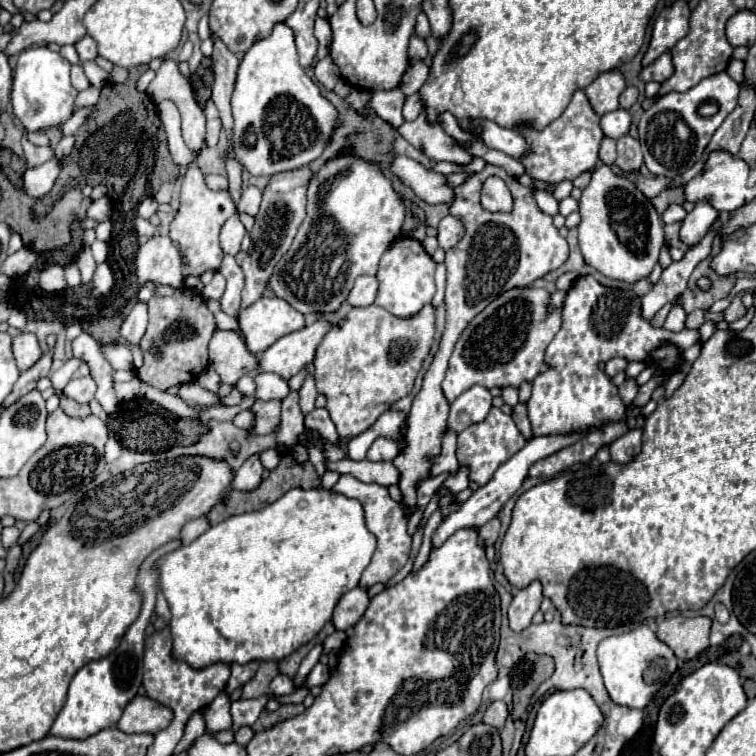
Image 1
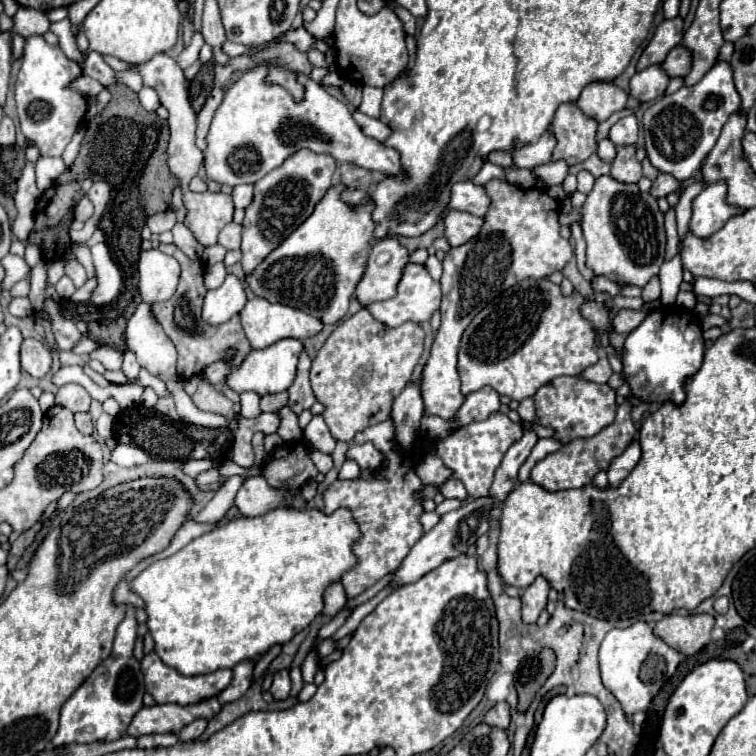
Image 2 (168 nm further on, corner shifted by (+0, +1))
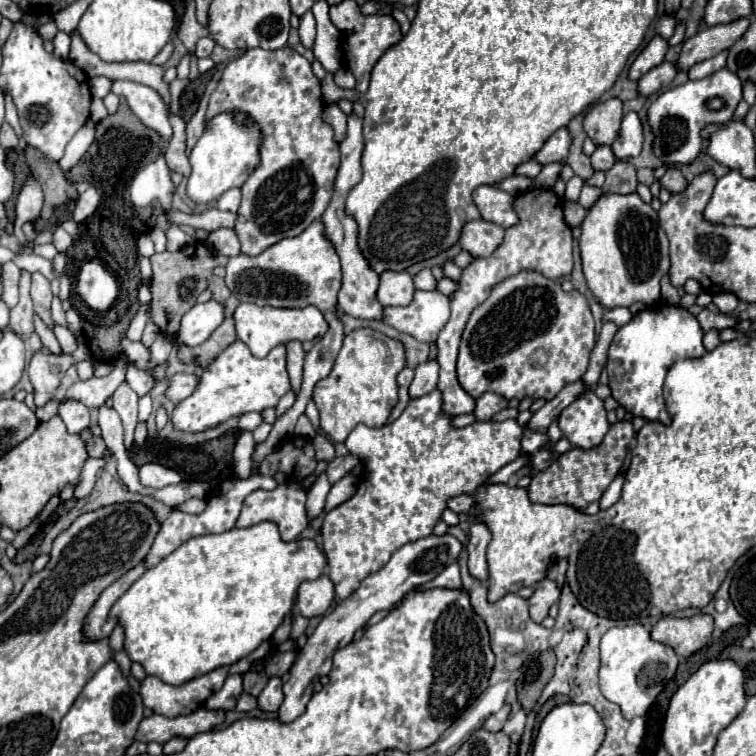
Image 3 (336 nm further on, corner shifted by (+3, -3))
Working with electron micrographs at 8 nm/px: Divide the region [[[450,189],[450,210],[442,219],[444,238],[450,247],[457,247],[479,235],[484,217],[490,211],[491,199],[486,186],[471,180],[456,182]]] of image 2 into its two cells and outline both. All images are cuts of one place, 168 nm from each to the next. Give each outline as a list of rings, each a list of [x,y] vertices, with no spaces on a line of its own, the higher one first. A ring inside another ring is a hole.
[[[471,180],[456,182],[451,189],[450,209],[461,210],[473,216],[486,217],[490,211],[491,199],[486,186]]]
[[[450,209],[442,221],[444,223],[444,238],[447,239],[448,245],[457,247],[479,235],[483,229],[484,217]]]

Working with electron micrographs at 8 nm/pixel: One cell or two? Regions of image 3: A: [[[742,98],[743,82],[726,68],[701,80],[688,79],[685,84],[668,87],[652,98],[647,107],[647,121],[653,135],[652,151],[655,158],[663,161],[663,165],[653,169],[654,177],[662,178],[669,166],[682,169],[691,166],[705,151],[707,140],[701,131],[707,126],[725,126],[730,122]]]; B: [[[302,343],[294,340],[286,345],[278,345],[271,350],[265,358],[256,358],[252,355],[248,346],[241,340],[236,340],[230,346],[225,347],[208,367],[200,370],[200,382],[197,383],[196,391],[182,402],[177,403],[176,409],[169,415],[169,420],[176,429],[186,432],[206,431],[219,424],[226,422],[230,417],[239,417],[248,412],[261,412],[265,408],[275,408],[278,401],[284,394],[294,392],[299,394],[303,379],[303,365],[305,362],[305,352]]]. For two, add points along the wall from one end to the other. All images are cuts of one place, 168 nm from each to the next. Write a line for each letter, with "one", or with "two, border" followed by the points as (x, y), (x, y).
A: one
B: two, border (286, 345), (286, 371), (291, 390)

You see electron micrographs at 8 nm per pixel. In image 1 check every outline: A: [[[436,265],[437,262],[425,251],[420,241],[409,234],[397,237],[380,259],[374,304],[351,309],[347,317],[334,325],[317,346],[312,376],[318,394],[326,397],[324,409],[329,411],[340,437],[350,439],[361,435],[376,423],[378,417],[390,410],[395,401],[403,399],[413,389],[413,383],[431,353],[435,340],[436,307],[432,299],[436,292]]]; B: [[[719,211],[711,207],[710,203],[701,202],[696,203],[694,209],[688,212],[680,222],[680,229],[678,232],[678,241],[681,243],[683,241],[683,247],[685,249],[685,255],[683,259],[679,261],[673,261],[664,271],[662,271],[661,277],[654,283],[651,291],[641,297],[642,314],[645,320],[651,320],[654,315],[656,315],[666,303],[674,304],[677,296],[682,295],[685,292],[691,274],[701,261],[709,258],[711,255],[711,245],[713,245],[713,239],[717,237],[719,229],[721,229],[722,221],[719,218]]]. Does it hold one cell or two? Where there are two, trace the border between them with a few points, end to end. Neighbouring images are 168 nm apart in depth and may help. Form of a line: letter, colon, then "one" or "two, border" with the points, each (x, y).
A: two, border (431, 302), (427, 302), (417, 312), (405, 317), (392, 314), (381, 306), (374, 304)
B: two, border (718, 218), (697, 242), (687, 248)

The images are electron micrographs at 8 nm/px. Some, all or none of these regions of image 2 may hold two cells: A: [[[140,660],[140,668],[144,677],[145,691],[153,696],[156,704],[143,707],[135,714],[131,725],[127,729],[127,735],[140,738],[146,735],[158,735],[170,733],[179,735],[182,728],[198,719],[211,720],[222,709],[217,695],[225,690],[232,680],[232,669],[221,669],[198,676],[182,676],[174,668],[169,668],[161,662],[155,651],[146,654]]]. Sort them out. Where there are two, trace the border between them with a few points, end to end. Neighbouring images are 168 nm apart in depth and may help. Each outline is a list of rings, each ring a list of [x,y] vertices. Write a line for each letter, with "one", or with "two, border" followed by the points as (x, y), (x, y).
A: two, border (215, 697), (206, 697), (201, 701), (187, 705), (173, 702), (156, 704)

